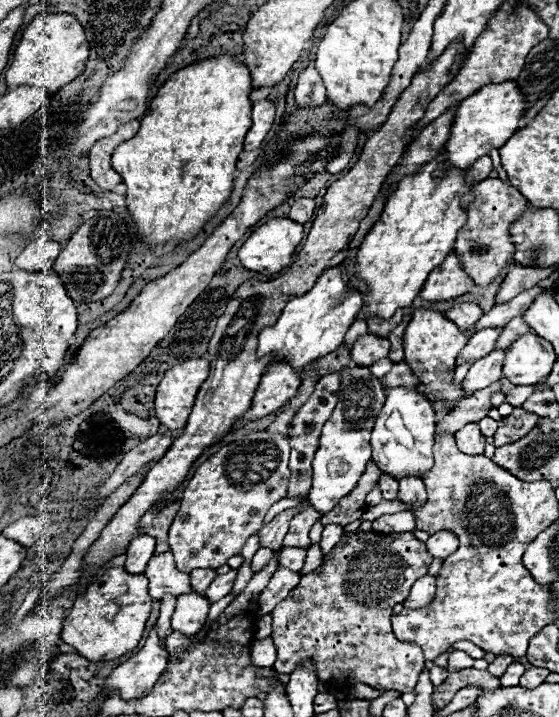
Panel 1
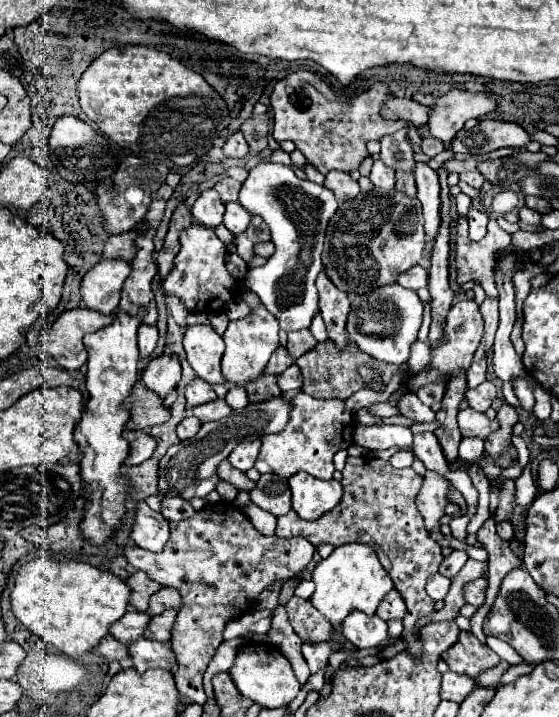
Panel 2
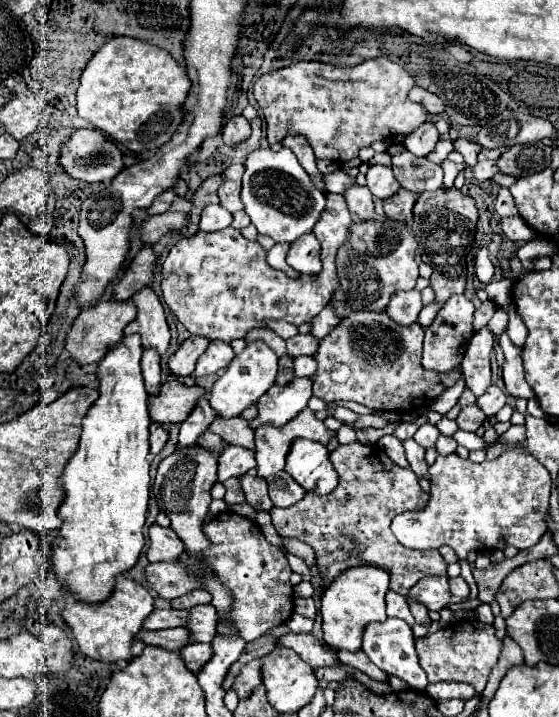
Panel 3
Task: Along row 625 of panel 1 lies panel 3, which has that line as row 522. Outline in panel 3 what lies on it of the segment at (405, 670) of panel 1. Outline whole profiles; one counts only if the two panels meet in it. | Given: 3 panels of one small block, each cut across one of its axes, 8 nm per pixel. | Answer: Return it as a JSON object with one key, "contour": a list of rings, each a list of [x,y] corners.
{"contour":[[[340,444],[330,462],[338,470],[340,484],[328,496],[316,496],[308,492],[304,500],[288,508],[272,508],[272,524],[282,538],[296,538],[316,550],[320,578],[330,586],[338,574],[352,566],[378,566],[390,574],[390,590],[402,594],[418,624],[430,622],[428,608],[408,598],[408,590],[424,576],[444,576],[446,562],[442,554],[432,550],[404,548],[390,530],[390,522],[396,514],[406,510],[418,510],[426,504],[428,494],[420,488],[418,476],[410,468],[400,468],[392,462],[378,444]]]}

